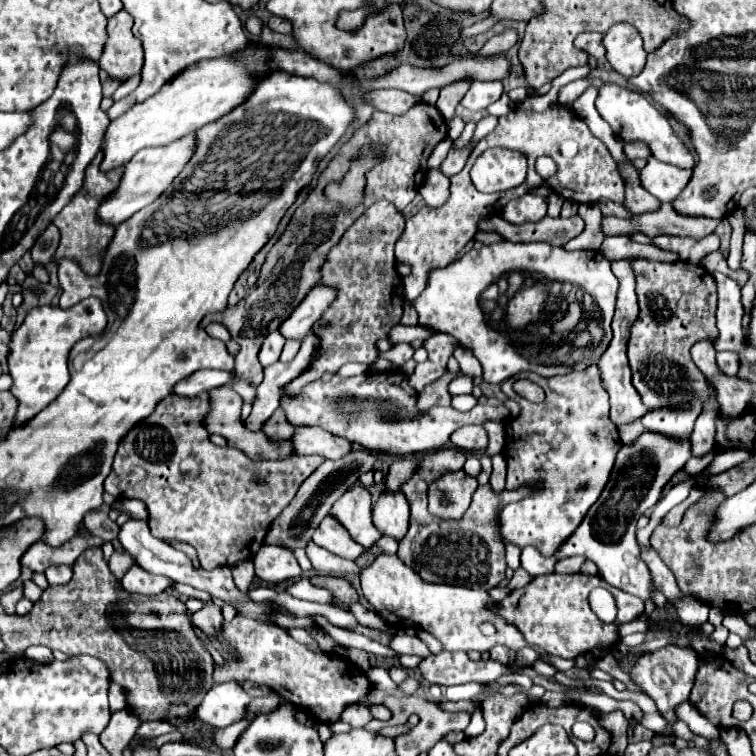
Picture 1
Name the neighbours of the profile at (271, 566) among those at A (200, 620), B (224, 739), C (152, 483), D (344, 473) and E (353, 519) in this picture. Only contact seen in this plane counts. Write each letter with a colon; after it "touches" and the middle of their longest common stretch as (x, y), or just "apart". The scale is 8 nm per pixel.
A: apart
B: apart
C: touches (259, 550)
D: touches (278, 545)
E: apart

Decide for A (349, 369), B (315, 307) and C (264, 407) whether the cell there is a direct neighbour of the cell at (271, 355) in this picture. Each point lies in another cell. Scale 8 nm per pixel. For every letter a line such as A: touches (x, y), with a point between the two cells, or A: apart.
A: apart
B: touches (280, 335)
C: touches (271, 364)

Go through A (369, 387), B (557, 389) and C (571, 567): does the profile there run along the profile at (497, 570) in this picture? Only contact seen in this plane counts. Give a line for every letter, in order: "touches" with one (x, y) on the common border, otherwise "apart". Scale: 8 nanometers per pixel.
A: touches (435, 450)
B: touches (511, 503)
C: apart

